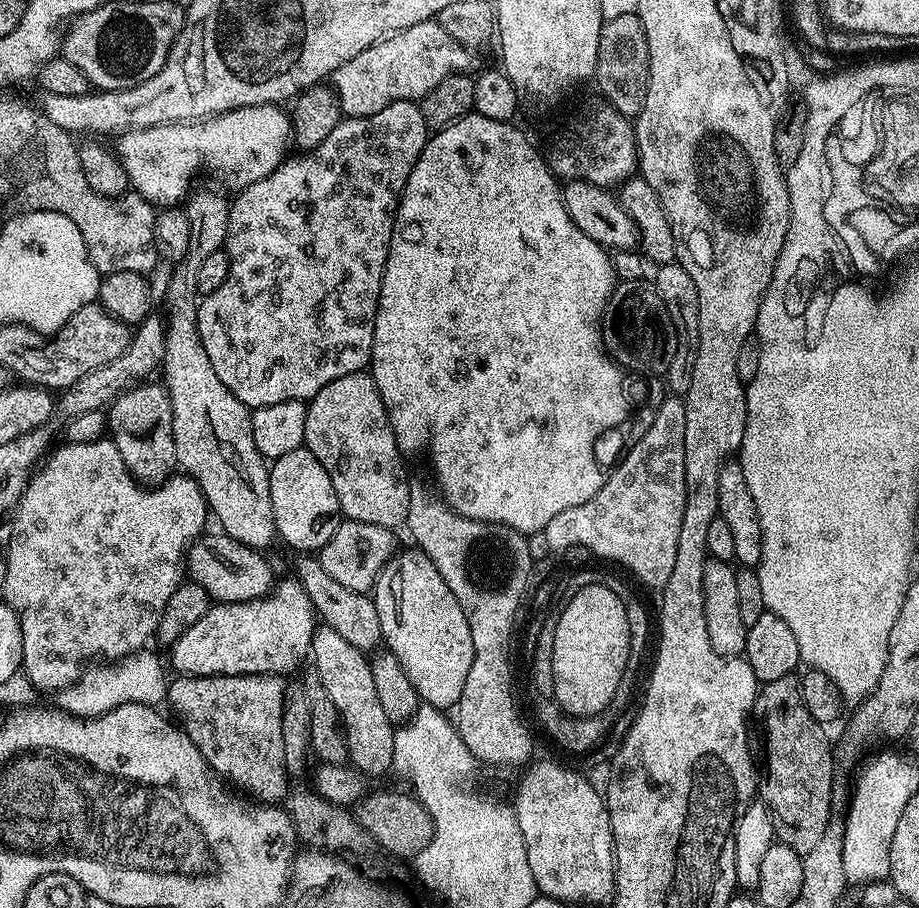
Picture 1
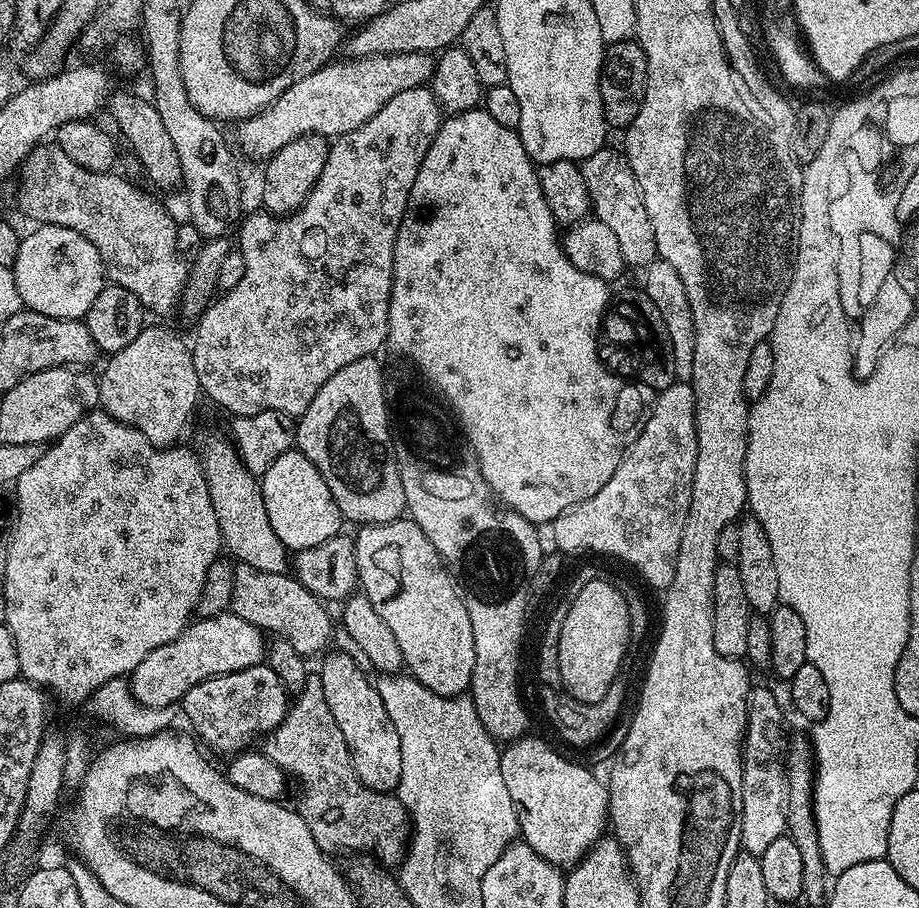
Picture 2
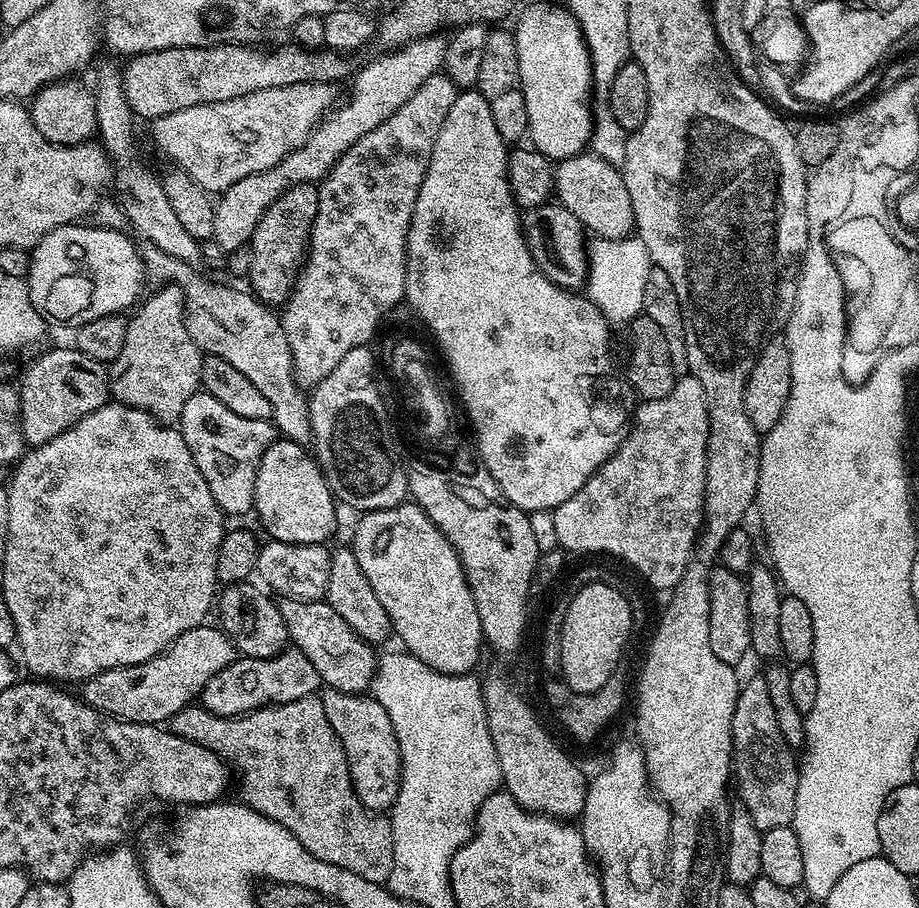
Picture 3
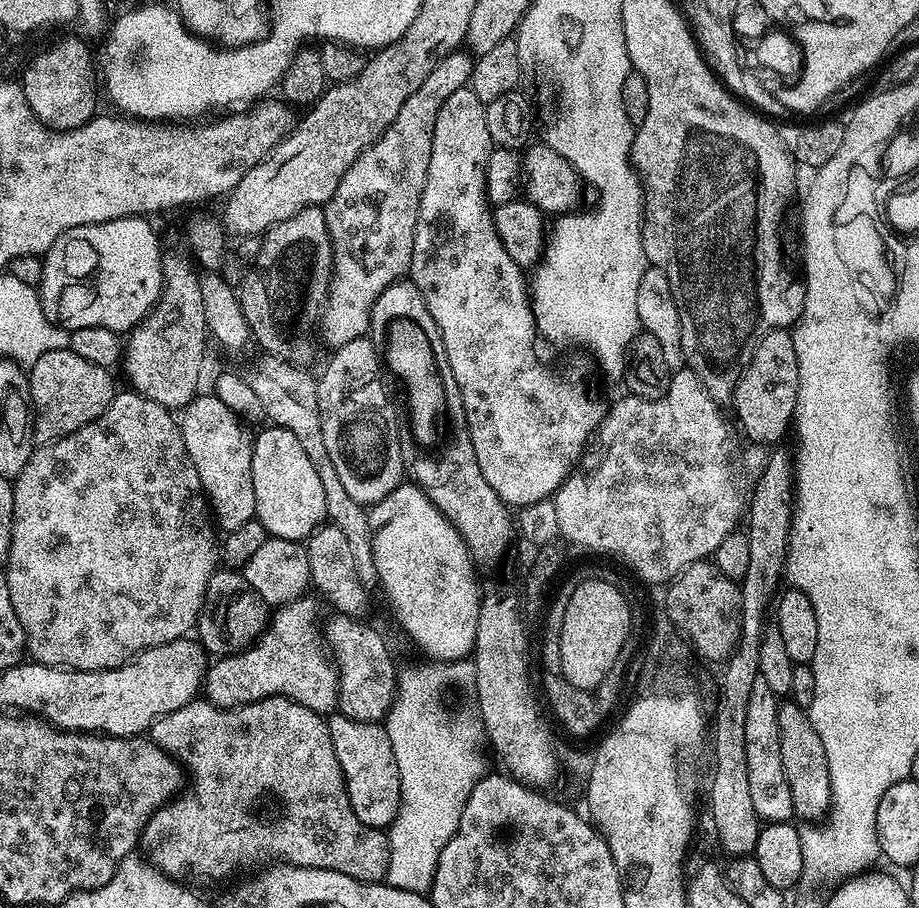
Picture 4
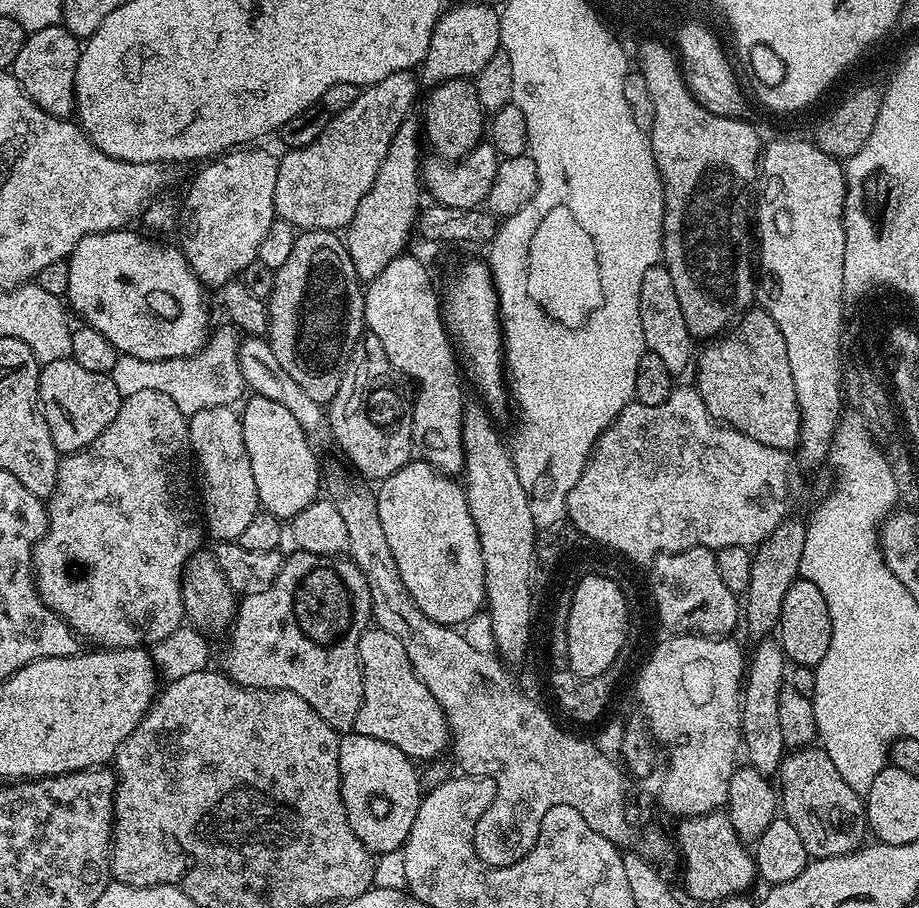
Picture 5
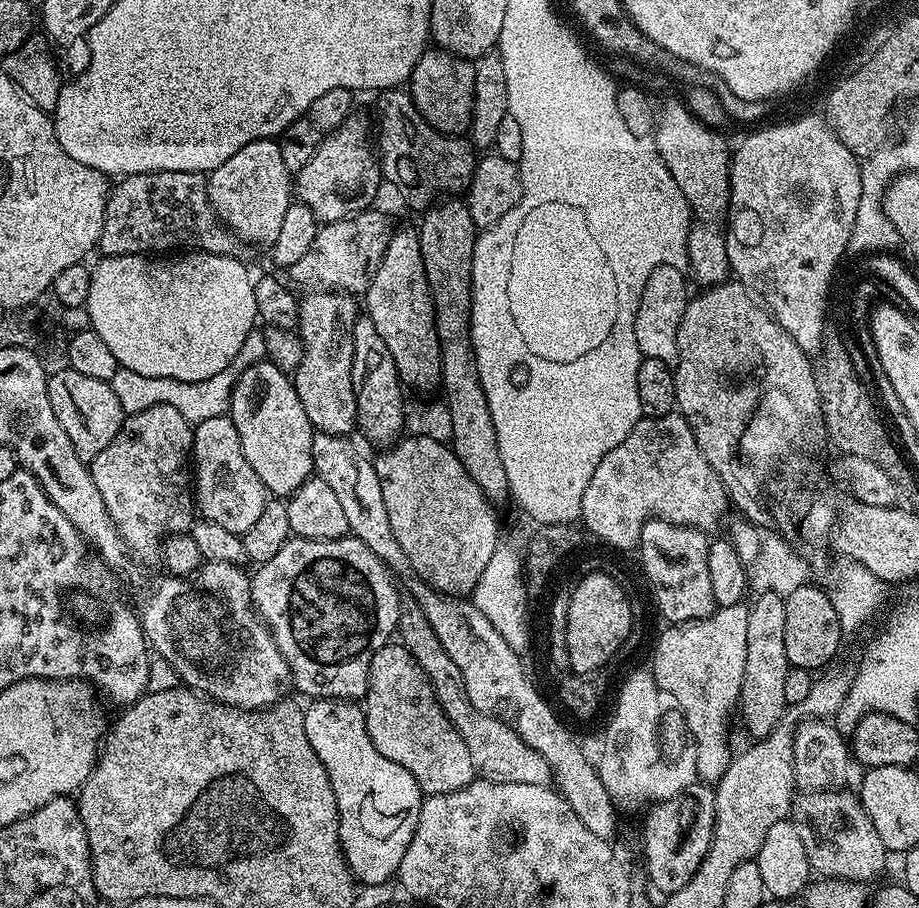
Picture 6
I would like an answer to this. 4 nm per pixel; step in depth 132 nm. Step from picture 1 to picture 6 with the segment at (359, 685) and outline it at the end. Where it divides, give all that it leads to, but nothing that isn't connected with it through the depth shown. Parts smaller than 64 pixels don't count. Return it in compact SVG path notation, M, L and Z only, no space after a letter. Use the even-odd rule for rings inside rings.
M351 700L311 701L304 708L306 738L326 766L338 802L340 848L348 869L361 885L386 884L399 873L400 863L418 826L422 793L414 774L390 762L370 742L363 707Z

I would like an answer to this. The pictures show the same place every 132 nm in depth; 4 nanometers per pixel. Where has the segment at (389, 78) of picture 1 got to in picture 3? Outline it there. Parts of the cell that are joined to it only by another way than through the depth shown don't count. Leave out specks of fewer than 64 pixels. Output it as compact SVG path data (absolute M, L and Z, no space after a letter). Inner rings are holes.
M291 84L290 86L278 86L270 90L258 90L251 92L245 96L238 98L230 98L226 102L214 102L213 104L199 104L198 106L190 106L186 110L178 110L174 114L166 114L158 117L157 120L151 121L152 140L156 143L156 148L168 160L173 160L175 167L179 171L184 172L195 182L199 188L203 188L209 194L221 194L230 186L234 186L234 182L242 182L242 178L246 178L250 174L262 174L266 170L270 170L274 166L278 166L282 162L282 158L286 158L294 150L298 150L308 141L310 134L316 127L320 125L321 120L332 111L337 103L337 89L330 84Z

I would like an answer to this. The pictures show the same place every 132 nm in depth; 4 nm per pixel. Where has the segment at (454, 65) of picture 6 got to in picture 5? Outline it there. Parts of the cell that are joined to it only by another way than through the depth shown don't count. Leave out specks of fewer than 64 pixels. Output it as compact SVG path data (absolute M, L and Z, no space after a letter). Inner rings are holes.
M471 79L447 80L427 93L422 115L422 132L431 151L442 160L457 161L482 143L486 136L486 113L478 102L478 90Z

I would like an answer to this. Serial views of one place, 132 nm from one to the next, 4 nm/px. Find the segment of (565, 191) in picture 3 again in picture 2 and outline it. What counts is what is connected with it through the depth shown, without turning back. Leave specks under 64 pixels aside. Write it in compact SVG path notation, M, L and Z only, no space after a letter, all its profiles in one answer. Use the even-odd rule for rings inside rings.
M619 147L599 148L593 156L580 164L580 173L586 182L591 211L595 219L606 222L606 226L610 226L610 231L618 238L618 247L622 249L625 265L629 269L647 268L650 262L658 258L654 242L654 226L650 226L650 214L646 214L640 187L634 178L634 170L630 170L627 156Z

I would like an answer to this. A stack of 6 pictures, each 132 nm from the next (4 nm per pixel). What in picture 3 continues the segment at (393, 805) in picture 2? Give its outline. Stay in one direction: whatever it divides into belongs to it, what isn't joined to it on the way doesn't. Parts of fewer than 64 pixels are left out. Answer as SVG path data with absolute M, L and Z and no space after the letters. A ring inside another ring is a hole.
M319 695L298 698L294 702L286 702L285 704L267 704L264 708L255 708L252 712L244 712L240 716L229 717L208 712L203 706L189 706L178 710L178 714L172 716L170 728L171 731L176 732L180 736L185 736L187 740L193 740L210 750L214 750L214 754L222 757L224 763L234 769L235 775L236 772L240 775L239 799L258 814L262 814L279 824L284 824L286 830L290 830L290 834L294 834L294 838L298 838L298 842L302 842L302 846L306 846L306 850L310 850L310 854L314 854L314 858L318 858L327 864L338 866L342 870L350 870L350 874L358 874L358 878L362 878L366 882L387 885L392 863L394 862L391 819L383 812L371 812L358 798L348 773L348 763L346 762L346 754L342 750L342 742L336 738L334 726L330 726L330 718L326 718L324 702Z

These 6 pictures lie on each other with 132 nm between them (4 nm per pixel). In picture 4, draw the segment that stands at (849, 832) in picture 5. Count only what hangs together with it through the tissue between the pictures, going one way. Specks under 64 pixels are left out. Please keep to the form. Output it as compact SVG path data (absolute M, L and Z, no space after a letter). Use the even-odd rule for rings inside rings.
M791 702L780 704L778 710L778 743L782 745L782 770L790 786L792 810L804 822L820 820L829 815L832 805L832 787L830 786L830 766L826 762L826 746L818 738L812 719L807 711Z

